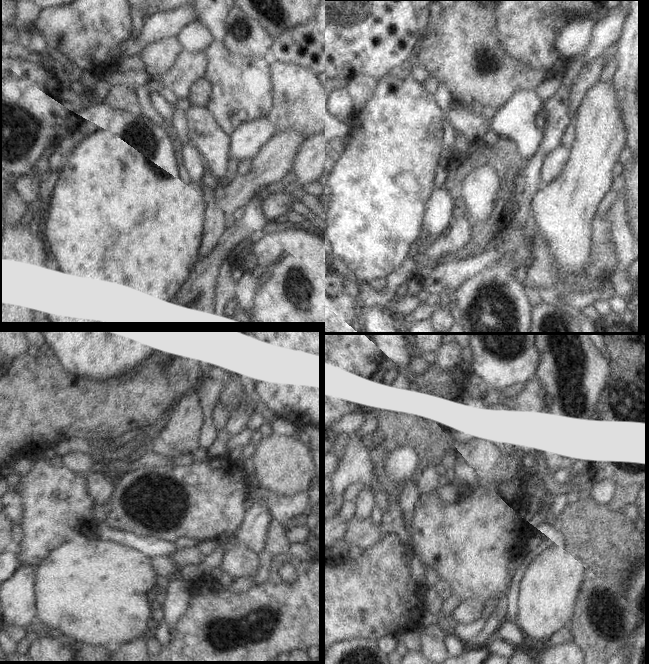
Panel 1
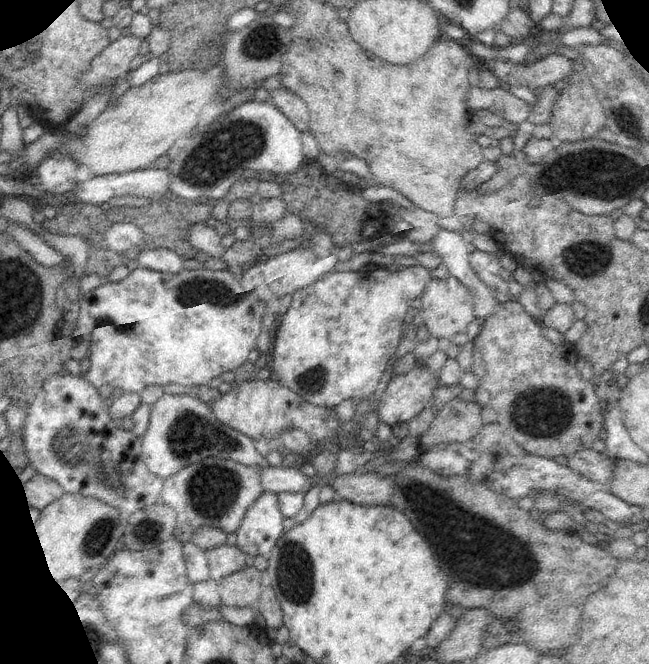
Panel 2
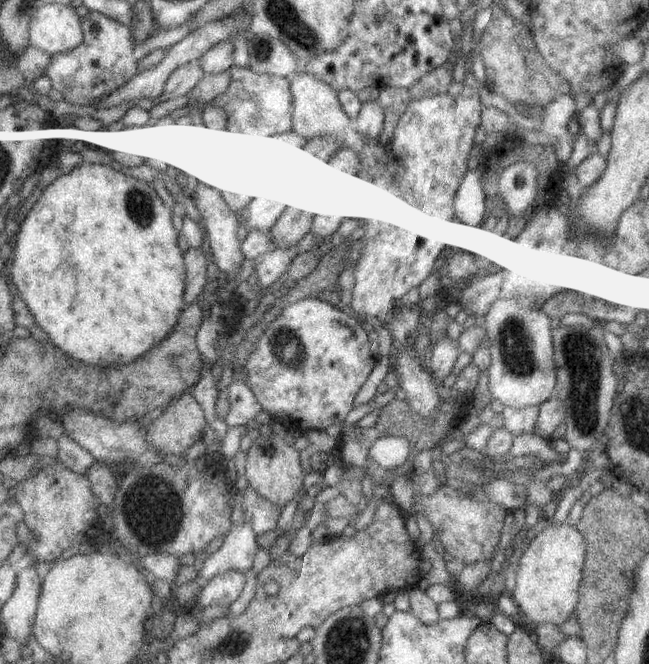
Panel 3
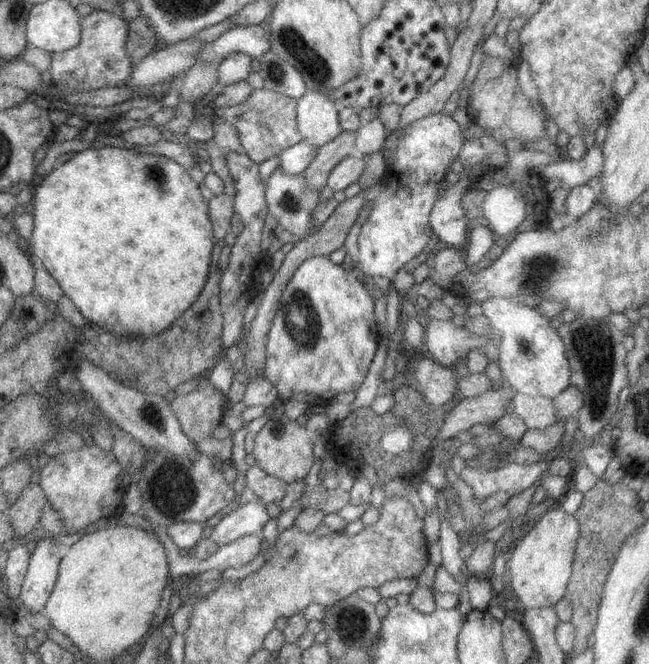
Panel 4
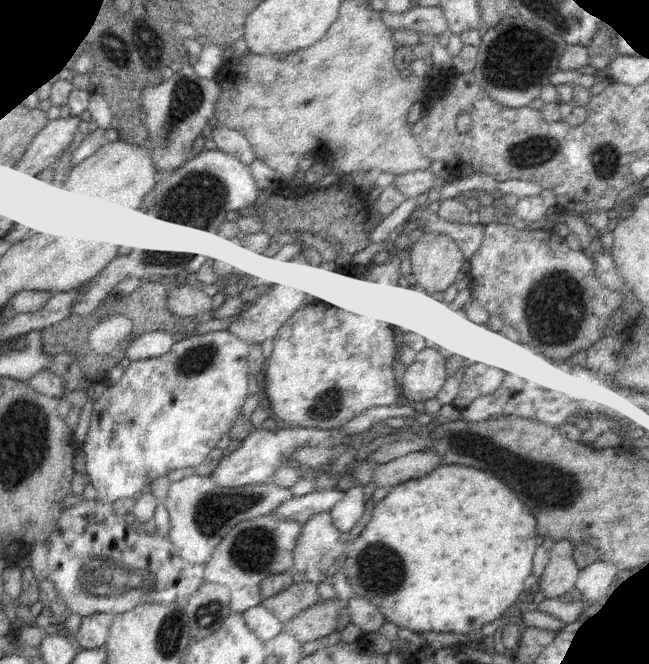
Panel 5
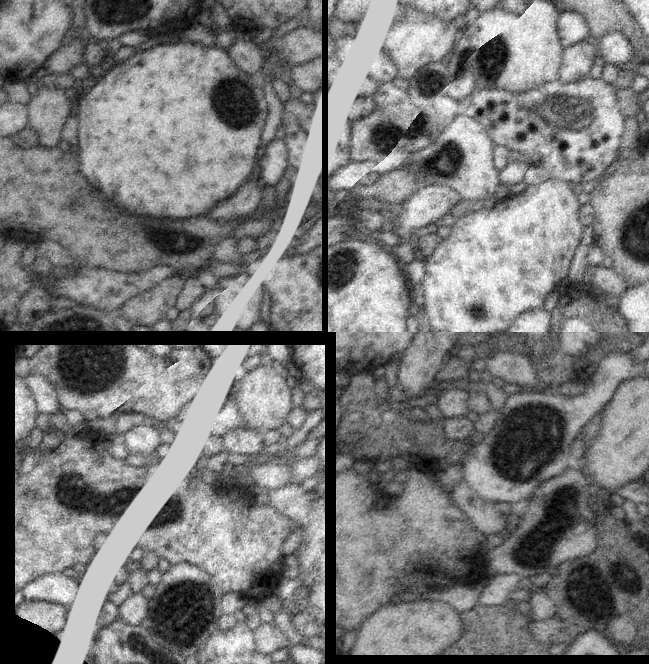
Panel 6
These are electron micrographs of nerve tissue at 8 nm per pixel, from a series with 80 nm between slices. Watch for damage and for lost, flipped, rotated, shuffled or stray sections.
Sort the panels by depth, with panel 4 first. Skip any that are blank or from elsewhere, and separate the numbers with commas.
4, 3, 1, 6, 5, 2

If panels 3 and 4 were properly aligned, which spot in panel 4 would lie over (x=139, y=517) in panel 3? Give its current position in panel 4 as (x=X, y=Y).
(x=155, y=492)

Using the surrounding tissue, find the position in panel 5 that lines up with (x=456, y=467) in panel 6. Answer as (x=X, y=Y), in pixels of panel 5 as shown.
(x=253, y=186)

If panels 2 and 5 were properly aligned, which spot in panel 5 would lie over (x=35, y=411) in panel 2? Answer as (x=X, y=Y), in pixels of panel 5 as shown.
(x=60, y=561)

